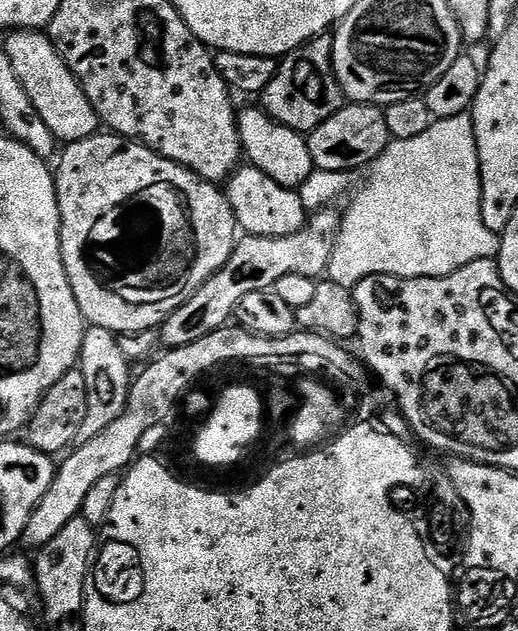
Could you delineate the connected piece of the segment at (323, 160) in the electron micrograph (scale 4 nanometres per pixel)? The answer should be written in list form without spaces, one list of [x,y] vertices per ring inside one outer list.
[[[345,104],[326,123],[307,134],[306,140],[310,147],[312,164],[316,169],[347,175],[351,169],[371,166],[378,160],[382,151],[390,144],[390,136],[386,125],[385,110],[379,105]]]

